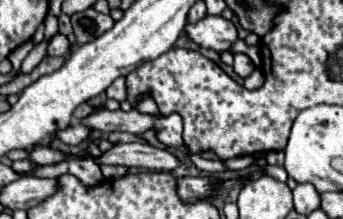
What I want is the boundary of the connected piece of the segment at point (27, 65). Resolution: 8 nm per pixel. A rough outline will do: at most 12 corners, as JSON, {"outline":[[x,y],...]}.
{"outline":[[40,42],[22,62],[22,72],[32,72],[46,56],[48,42]]}

